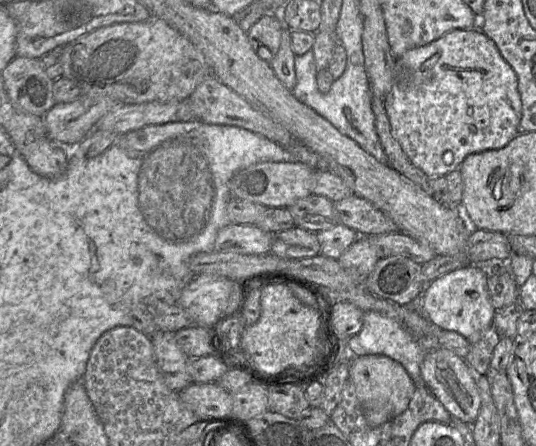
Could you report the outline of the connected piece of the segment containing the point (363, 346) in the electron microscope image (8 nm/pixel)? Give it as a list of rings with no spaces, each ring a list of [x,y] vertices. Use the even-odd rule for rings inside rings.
[[[365,311],[361,330],[347,339],[346,347],[351,357],[364,355],[385,355],[390,357],[404,367],[415,386],[426,387],[421,375],[421,364],[429,352],[441,346],[435,336],[413,338],[394,320],[374,311]]]

